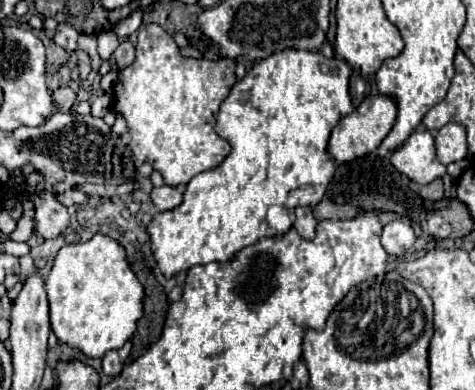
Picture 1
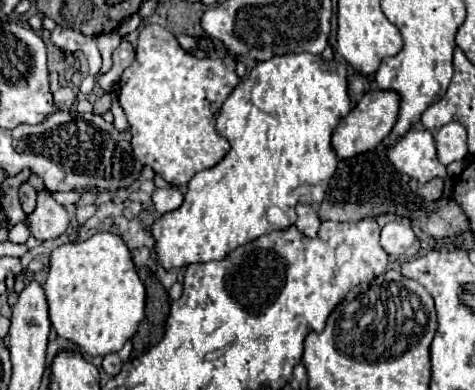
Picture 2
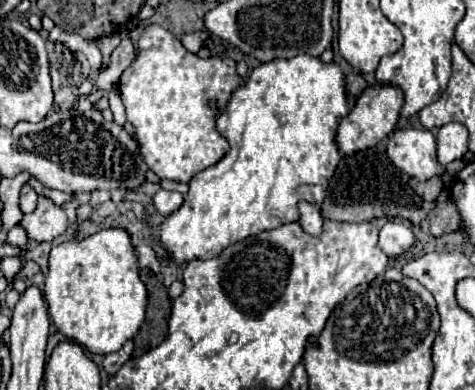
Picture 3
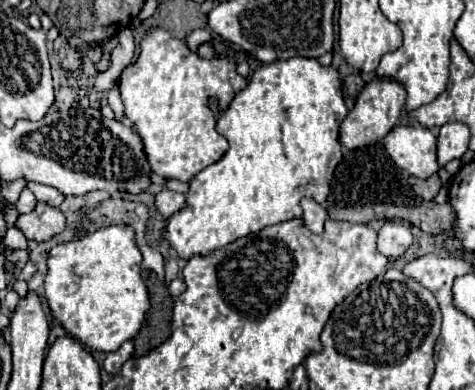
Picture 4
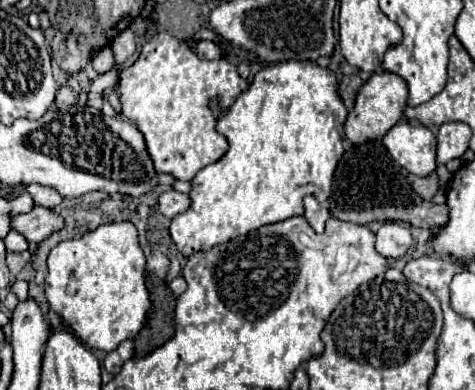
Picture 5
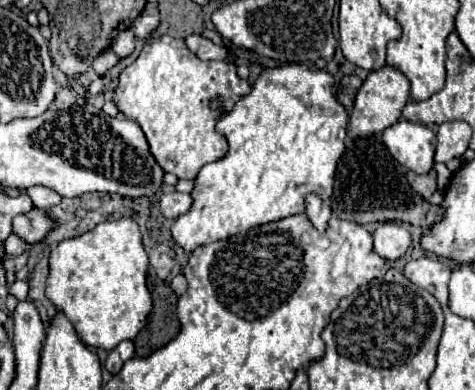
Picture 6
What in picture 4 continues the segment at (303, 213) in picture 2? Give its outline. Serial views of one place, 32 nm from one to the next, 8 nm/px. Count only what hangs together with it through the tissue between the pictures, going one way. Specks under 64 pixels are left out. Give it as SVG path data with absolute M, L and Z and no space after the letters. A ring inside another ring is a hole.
M304 198L304 200L302 200L302 208L304 208L302 220L306 222L306 226L308 226L314 234L322 234L322 232L324 232L324 220L328 218L326 208L324 208L322 204L318 204L316 200L312 200L312 198Z

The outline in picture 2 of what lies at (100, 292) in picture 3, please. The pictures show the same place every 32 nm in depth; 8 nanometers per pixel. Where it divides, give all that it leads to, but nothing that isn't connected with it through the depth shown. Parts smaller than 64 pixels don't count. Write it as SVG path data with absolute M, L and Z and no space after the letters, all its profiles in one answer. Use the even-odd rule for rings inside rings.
M98 232L84 242L68 242L54 248L44 292L50 306L50 322L56 328L58 336L66 338L70 344L78 346L90 356L106 356L110 352L118 352L126 344L126 340L136 334L138 324L144 320L146 288L136 274L130 248L120 234Z

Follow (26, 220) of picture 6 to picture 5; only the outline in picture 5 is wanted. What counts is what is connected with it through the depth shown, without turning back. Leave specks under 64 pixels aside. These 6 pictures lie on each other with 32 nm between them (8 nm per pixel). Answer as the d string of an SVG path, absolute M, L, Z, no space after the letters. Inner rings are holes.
M34 206L28 214L18 214L12 220L12 228L22 234L28 242L42 242L46 240L52 232L60 230L64 226L64 220L48 208Z

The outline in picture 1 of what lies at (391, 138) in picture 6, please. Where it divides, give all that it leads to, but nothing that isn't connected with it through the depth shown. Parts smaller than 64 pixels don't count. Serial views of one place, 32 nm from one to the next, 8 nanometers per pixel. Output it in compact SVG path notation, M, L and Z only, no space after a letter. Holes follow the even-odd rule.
M414 130L408 140L390 154L390 162L398 172L418 184L430 184L434 178L446 176L446 166L436 160L434 138L428 130Z

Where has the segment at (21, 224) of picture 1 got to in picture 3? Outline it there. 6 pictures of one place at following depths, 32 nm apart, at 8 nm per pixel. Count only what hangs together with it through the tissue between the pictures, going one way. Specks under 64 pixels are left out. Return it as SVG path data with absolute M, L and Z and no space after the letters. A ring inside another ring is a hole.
M14 226L14 228L8 232L8 236L6 236L6 242L8 242L10 246L26 248L26 244L28 244L28 236L26 236L24 228L20 228L20 226Z

